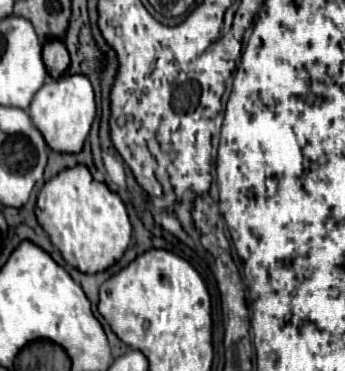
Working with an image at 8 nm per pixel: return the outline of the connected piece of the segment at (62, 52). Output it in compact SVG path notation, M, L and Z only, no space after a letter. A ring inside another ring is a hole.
M49 40L43 46L43 60L51 78L59 78L69 68L69 52L61 40Z

